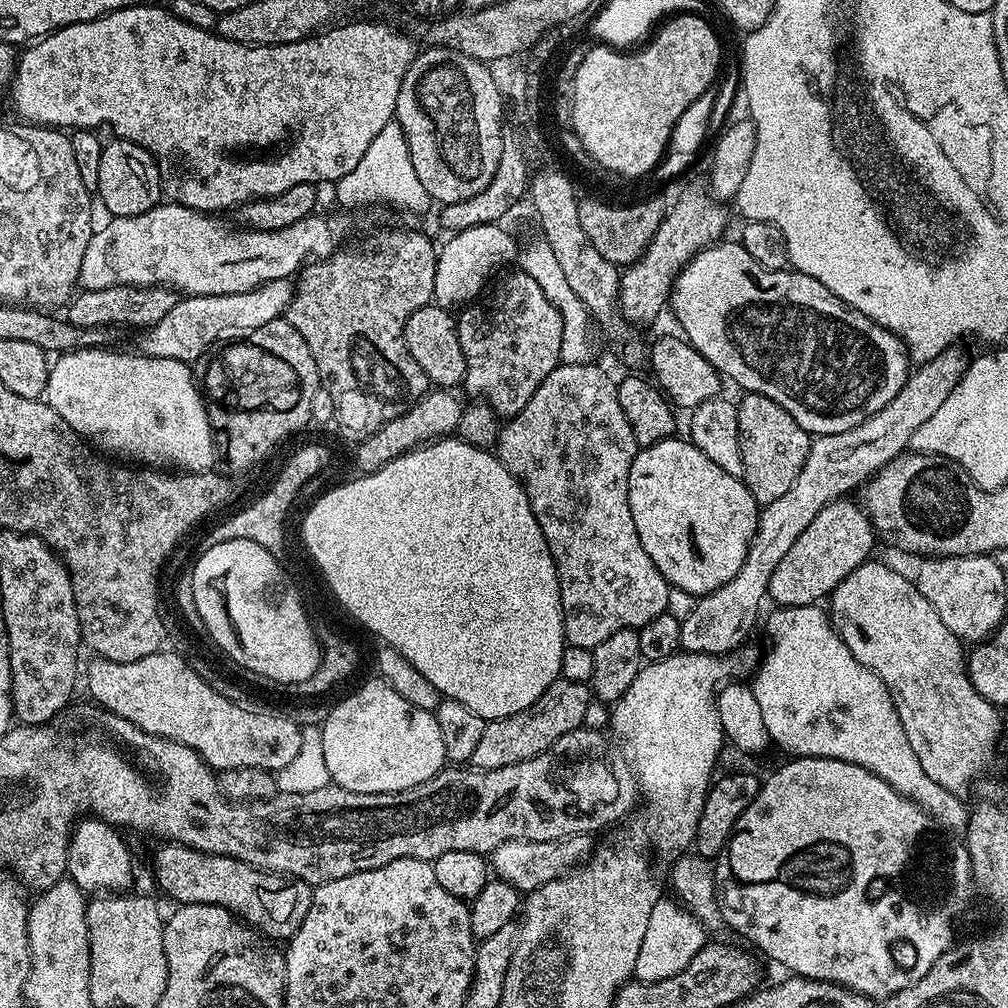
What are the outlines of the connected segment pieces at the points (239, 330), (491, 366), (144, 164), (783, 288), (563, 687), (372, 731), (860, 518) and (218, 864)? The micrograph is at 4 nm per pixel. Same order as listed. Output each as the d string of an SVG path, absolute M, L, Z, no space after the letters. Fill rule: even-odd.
M287 279L271 280L242 294L184 296L177 299L174 310L170 310L162 322L139 333L139 355L193 362L200 355L203 357L213 346L219 345L229 334L246 334L258 326L266 326L266 322L281 319L287 313L293 295L293 281Z
M513 270L490 292L456 316L458 342L462 342L462 358L466 358L462 388L472 398L485 401L498 417L511 418L534 398L534 390L560 363L562 318L550 298L542 294L542 286L525 272Z
M112 138L102 150L102 163L98 169L98 200L104 203L109 217L137 216L155 208L162 200L160 171L156 160L142 146L129 140Z
M739 242L724 243L710 244L693 260L688 261L684 269L676 275L676 285L672 287L670 297L670 312L672 308L677 322L680 323L681 330L679 329L679 331L682 333L683 339L692 344L694 350L698 350L698 354L702 354L702 358L706 358L706 362L710 362L710 366L714 366L720 371L721 377L728 379L729 376L744 392L757 392L778 402L778 406L782 406L782 410L786 410L786 414L790 414L790 418L794 418L794 422L798 422L798 426L802 426L802 430L806 430L813 437L842 434L842 430L850 430L854 426L858 426L858 422L866 422L866 418L878 414L878 410L882 410L882 406L886 406L886 402L891 402L894 394L898 394L898 390L902 390L902 386L908 381L910 375L910 361L908 349L905 348L904 342L899 336L892 333L889 328L878 326L878 322L866 318L866 314L854 310L846 302L839 300L837 296L830 294L830 290L826 290L826 286L822 286L822 282L818 282L818 278L810 278L795 270L783 272L766 270L761 264L754 262L754 258L750 258L750 254L743 244Z
M566 679L555 680L553 684L526 710L518 710L518 714L510 714L506 718L498 718L485 723L482 730L482 739L474 749L470 764L471 767L486 770L498 770L502 766L514 766L514 762L526 762L526 758L534 758L562 734L570 734L570 730L581 727L588 716L588 707L594 704L594 693L588 684L570 682Z
M382 679L375 684L361 685L348 693L349 696L341 704L333 706L332 713L325 718L320 728L322 751L326 754L326 770L331 783L358 794L401 792L434 778L445 767L442 730L438 730L433 713L418 710L418 706L410 706L402 694L390 690L390 686Z
M841 498L822 506L810 526L798 534L782 562L778 562L774 574L770 574L767 599L781 608L819 605L823 596L831 597L848 575L870 559L875 544L878 544L878 533L857 501L855 504L852 498Z
M164 842L156 852L156 880L160 888L176 900L177 905L182 904L213 904L222 906L227 912L244 921L245 924L256 929L257 932L269 937L284 936L290 938L302 926L306 914L310 910L313 885L304 880L293 880L287 876L281 876L275 872L266 872L253 868L251 864L235 860L229 856L219 856L209 852L199 852L193 848L187 848L185 844Z

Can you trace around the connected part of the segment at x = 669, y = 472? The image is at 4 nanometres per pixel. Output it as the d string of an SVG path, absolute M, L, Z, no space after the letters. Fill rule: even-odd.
M669 438L657 444L651 444L648 448L640 448L630 466L628 497L630 498L630 514L634 514L634 526L638 526L638 538L642 538L642 546L646 546L646 554L650 554L650 562L654 562L654 566L658 566L658 570L668 579L668 583L673 589L681 588L682 591L689 592L692 598L699 598L718 590L718 586L726 586L726 582L730 582L734 578L734 574L738 574L738 570L742 570L742 562L746 562L746 554L750 550L752 539L756 533L758 519L756 499L752 497L741 477L726 474L726 470L720 469L715 462L710 462L710 458L706 458L706 454L702 454L702 450L695 448L691 440Z

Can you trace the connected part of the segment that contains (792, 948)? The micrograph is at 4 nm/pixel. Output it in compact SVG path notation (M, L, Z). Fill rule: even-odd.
M797 756L787 762L789 764L782 765L773 776L763 777L754 802L750 802L742 818L734 822L734 830L715 861L716 899L720 902L720 919L725 925L729 924L738 935L745 936L758 951L765 952L774 963L789 968L787 971L791 975L804 976L808 980L827 980L829 984L843 984L873 1001L884 1001L926 975L930 970L929 965L936 961L937 952L950 945L948 937L953 934L953 926L944 925L944 916L928 916L928 920L924 920L924 912L916 912L916 908L900 904L900 900L896 900L896 888L880 892L880 876L888 880L888 876L892 876L892 872L896 872L896 868L904 864L904 856L908 856L908 844L912 844L912 836L916 836L916 832L924 828L924 809L898 794L898 790L894 790L890 782L878 778L878 774L862 766L854 766L854 762L817 756Z

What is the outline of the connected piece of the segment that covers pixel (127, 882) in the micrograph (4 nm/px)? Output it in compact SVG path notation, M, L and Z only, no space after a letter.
M81 818L76 821L72 830L72 841L68 843L67 879L73 880L86 894L120 894L132 884L132 856L124 845L119 831L105 820L99 818Z

